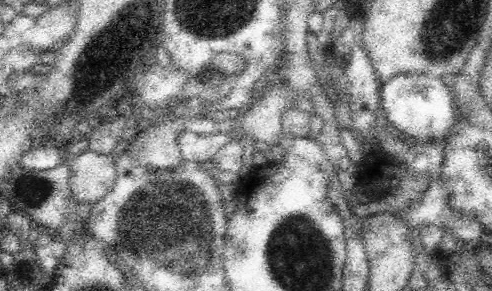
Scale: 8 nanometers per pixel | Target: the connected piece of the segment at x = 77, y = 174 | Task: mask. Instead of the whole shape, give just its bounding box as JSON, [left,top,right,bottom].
[67,149,117,203]

